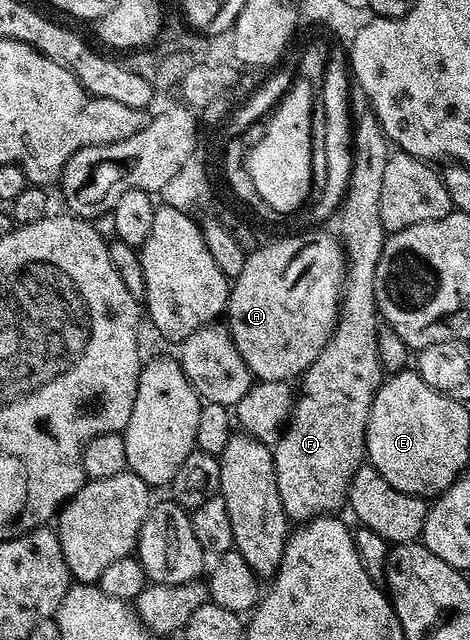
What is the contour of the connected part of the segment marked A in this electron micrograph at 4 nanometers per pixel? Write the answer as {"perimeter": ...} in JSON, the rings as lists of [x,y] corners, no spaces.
{"perimeter":[[[333,232],[331,233],[298,233],[295,237],[282,237],[279,241],[268,242],[267,245],[266,242],[259,244],[258,248],[247,256],[244,271],[240,271],[240,275],[233,278],[230,300],[226,303],[224,317],[228,322],[232,339],[236,343],[236,351],[240,351],[244,363],[258,381],[293,382],[295,379],[301,378],[308,366],[318,358],[320,351],[324,351],[328,339],[334,334],[334,328],[338,322],[338,308],[342,306],[342,286],[346,283],[346,250],[343,249],[341,240]]]}

